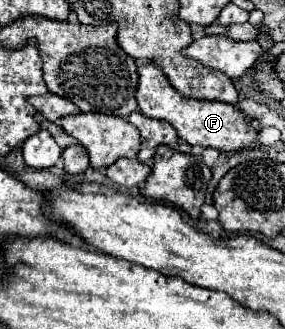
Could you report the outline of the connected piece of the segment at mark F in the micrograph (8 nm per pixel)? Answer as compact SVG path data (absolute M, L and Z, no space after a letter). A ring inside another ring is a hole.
M153 63L139 65L139 85L137 85L137 103L145 117L163 119L177 129L177 135L187 141L189 145L201 145L203 149L213 147L219 151L243 151L257 147L259 129L253 121L231 103L217 103L217 101L199 101L179 95L161 73L161 69Z

